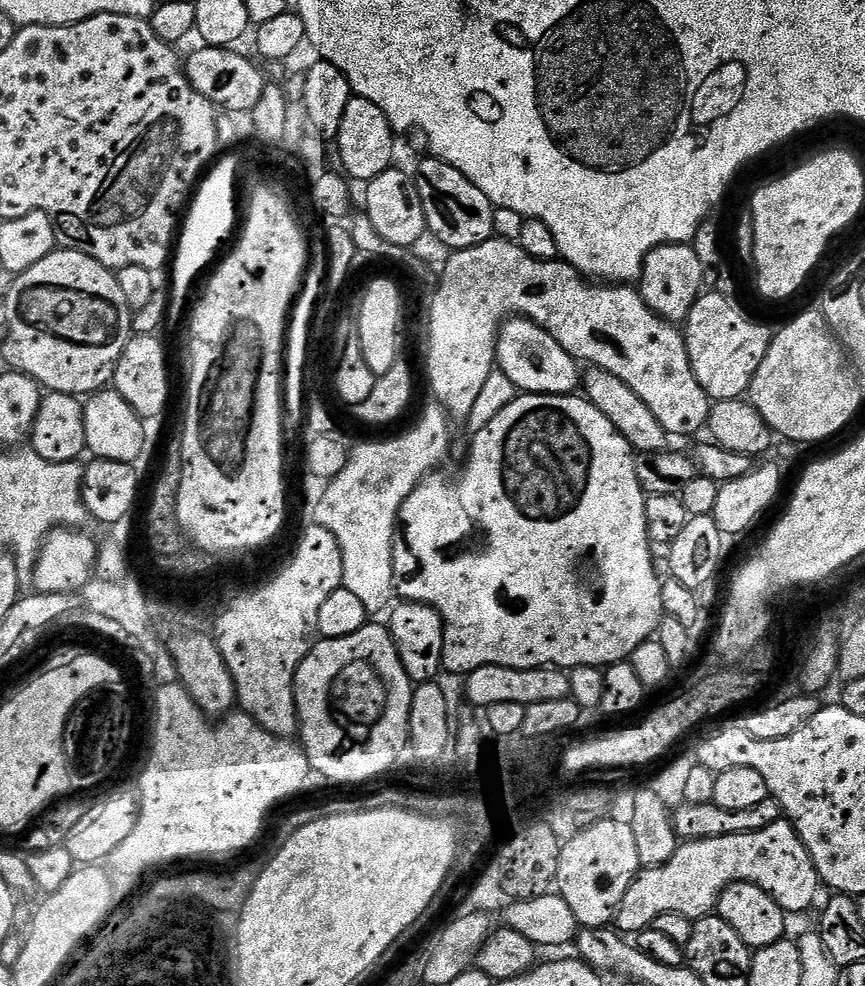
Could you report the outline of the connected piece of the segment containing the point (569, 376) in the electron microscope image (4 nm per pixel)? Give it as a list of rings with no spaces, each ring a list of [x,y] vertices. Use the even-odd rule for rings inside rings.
[[[509,318],[500,325],[500,331],[494,337],[494,347],[496,350],[496,364],[499,371],[506,374],[506,378],[510,378],[510,382],[514,382],[517,390],[524,394],[535,394],[538,396],[566,396],[575,393],[582,384],[582,368],[579,368],[577,357],[570,355],[566,350],[562,350],[562,346],[558,346],[558,342],[554,342],[554,338],[550,338],[550,334],[545,328],[539,328],[533,320],[525,320],[523,318]]]

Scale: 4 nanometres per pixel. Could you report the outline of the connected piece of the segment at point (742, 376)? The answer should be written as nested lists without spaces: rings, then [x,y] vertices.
[[[717,290],[705,291],[692,303],[690,314],[682,321],[682,331],[690,366],[698,386],[706,390],[708,399],[739,400],[749,395],[754,374],[762,366],[768,348],[772,345],[773,333],[764,324],[751,320],[735,299],[728,299]]]

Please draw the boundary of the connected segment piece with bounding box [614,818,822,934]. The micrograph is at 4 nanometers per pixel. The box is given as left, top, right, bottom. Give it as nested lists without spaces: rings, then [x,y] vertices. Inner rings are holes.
[[[781,818],[757,832],[683,841],[670,862],[643,869],[637,875],[618,906],[615,927],[621,933],[635,934],[653,927],[662,914],[682,914],[693,922],[701,920],[717,911],[720,895],[738,882],[750,882],[766,890],[788,914],[806,911],[822,889],[818,870],[800,835],[787,819]]]

